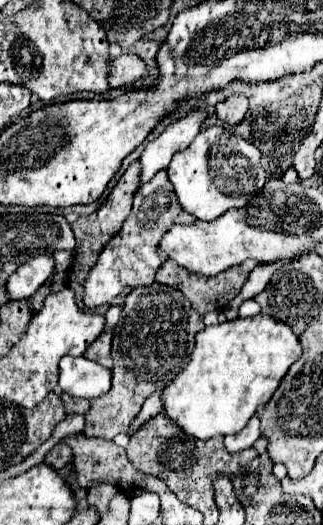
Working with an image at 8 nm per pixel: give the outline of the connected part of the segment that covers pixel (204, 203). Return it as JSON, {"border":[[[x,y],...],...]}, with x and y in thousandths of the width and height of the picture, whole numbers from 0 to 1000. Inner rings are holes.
{"border":[[[663,236],[613,251],[594,274],[533,301],[520,339],[557,392],[582,408],[613,419],[663,419],[700,400],[755,396],[811,362],[830,343],[830,328],[811,320],[805,286],[786,274],[731,259],[712,244]]]}

